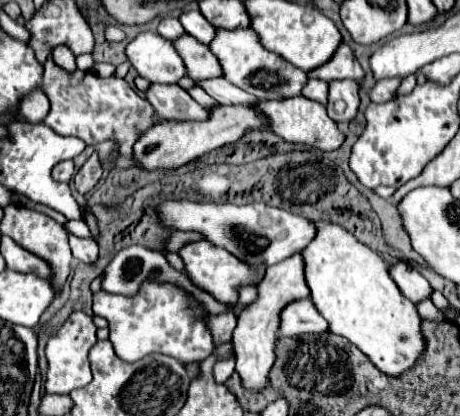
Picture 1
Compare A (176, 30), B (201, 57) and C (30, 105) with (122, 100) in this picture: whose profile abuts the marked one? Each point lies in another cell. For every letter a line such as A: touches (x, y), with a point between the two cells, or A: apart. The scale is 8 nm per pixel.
A: apart
B: apart
C: touches (48, 100)

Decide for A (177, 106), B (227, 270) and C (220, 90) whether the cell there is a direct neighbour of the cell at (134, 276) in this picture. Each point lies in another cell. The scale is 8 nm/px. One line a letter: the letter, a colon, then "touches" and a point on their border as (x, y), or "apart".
A: apart
B: touches (208, 293)
C: apart

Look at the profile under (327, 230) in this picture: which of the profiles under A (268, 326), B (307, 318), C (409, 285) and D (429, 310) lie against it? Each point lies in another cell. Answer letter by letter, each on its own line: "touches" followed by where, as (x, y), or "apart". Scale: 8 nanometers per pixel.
A: touches (303, 275)
B: touches (319, 313)
C: touches (398, 287)
D: touches (417, 312)

